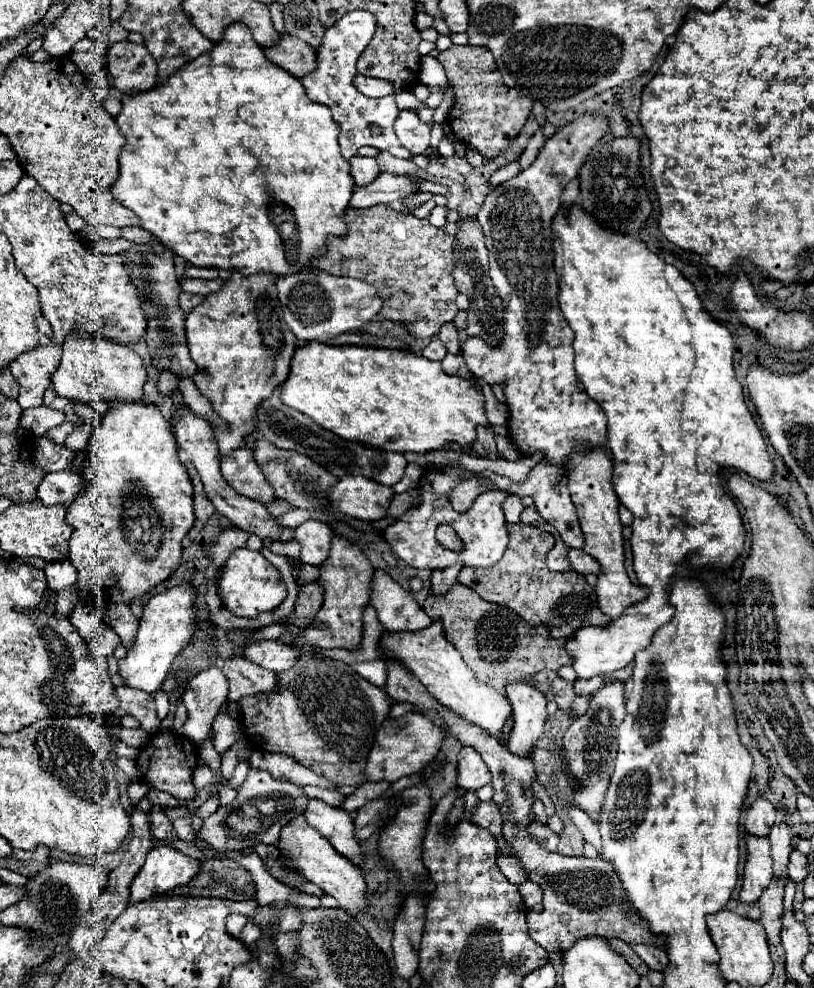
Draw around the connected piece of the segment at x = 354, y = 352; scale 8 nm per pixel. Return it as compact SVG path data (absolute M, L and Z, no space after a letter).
M309 341L307 345L295 349L291 359L291 373L279 389L281 401L285 405L305 413L323 429L343 439L385 451L425 453L443 449L451 441L459 445L471 445L475 441L475 427L487 423L481 389L463 377L447 375L441 367L441 361L431 361L423 355L415 355L403 349L325 345L319 341Z

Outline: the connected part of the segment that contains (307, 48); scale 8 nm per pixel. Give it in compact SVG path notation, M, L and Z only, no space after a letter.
M281 33L279 41L263 51L269 61L295 77L301 77L301 73L309 73L309 69L313 69L313 47L297 37L291 37L289 33Z

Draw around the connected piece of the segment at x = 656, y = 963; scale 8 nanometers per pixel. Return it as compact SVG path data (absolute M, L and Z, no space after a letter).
M630 945L632 949L649 965L649 969L651 971L665 971L667 969L667 965L669 965L669 957L667 957L667 953L653 946L646 945Z

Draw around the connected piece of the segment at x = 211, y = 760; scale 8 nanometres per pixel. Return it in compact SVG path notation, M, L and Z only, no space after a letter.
M206 738L202 743L201 743L201 748L199 750L199 756L201 759L206 761L206 764L212 768L212 770L216 774L221 774L220 769L220 756L214 749L214 746L212 744L212 741L208 738Z

